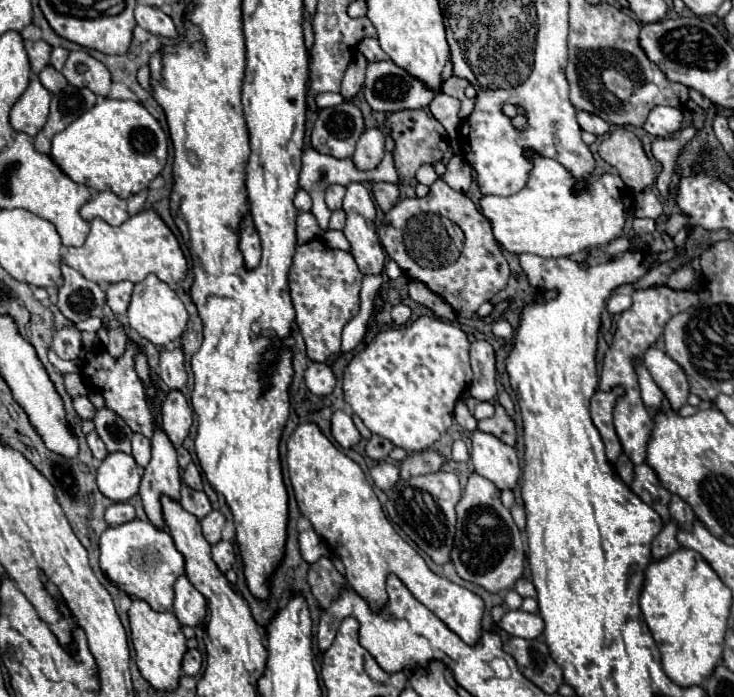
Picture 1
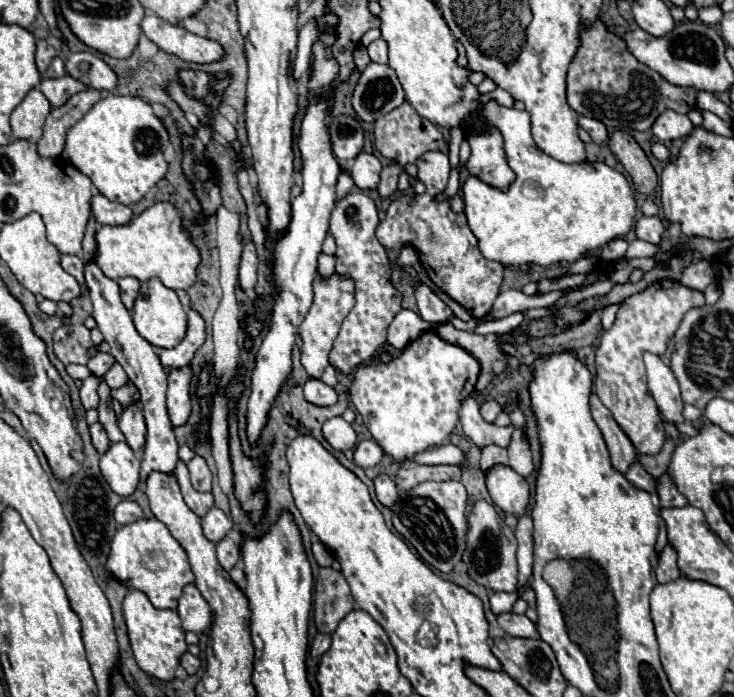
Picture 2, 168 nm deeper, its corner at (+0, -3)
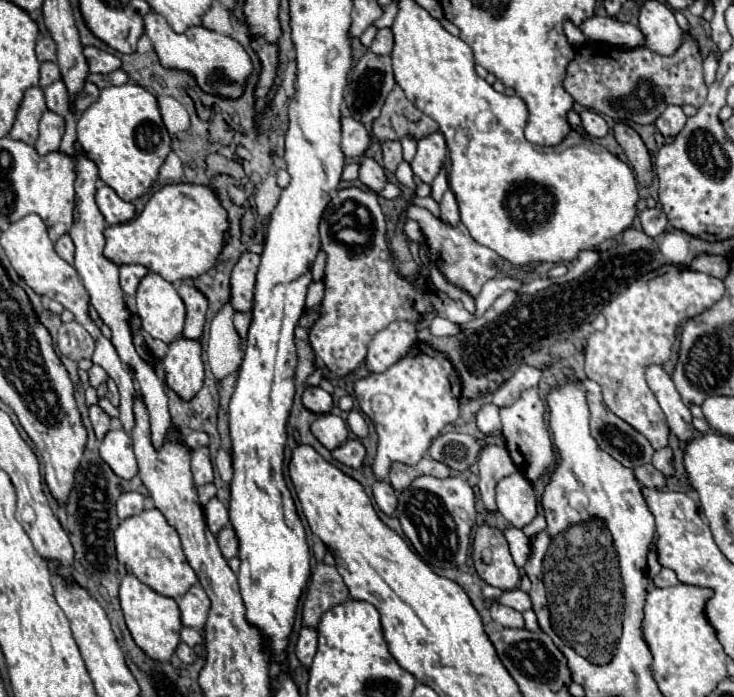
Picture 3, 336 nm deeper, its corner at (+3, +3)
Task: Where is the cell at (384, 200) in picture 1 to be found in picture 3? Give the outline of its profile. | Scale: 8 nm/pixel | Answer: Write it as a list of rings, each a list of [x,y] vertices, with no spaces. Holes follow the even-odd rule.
[[[398,140],[392,142],[382,142],[382,152],[384,152],[384,168],[394,172],[396,166],[402,162],[402,146]]]

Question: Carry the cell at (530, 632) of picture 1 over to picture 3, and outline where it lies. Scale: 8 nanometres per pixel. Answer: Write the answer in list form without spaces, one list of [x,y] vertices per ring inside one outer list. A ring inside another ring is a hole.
[[[492,604],[490,614],[504,628],[524,628],[524,618],[514,608],[508,608],[508,606],[502,606],[502,604]]]

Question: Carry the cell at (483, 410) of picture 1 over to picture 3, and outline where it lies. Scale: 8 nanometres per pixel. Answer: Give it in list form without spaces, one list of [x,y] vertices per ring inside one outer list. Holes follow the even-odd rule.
[[[528,388],[524,390],[516,402],[512,402],[510,406],[500,408],[500,418],[502,418],[502,436],[506,440],[506,450],[512,458],[512,462],[516,464],[516,468],[530,480],[538,480],[556,460],[554,456],[554,446],[552,446],[552,438],[550,432],[544,424],[544,412],[546,406],[538,394],[538,388]]]

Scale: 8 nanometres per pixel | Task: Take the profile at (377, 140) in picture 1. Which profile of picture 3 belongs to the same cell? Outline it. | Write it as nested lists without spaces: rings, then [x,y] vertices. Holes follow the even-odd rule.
[[[364,156],[364,158],[360,158],[360,182],[364,186],[372,188],[374,192],[382,192],[382,188],[388,182],[386,170],[378,162],[374,162],[372,158]]]

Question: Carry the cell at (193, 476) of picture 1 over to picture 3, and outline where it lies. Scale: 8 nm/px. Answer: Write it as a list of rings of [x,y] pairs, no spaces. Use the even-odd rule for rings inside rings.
[[[208,446],[192,452],[192,474],[196,484],[208,484],[214,480],[214,468],[212,468]]]

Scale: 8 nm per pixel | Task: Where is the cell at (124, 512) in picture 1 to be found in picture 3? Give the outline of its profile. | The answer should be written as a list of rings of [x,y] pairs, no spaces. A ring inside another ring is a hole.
[[[126,492],[118,498],[116,510],[118,510],[120,520],[130,518],[134,514],[140,514],[144,510],[144,496],[140,492]]]

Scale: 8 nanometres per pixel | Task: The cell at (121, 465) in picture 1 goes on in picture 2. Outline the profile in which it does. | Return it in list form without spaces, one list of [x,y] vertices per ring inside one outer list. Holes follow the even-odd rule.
[[[117,442],[101,456],[99,468],[111,490],[123,498],[131,496],[139,484],[139,458],[125,444]]]

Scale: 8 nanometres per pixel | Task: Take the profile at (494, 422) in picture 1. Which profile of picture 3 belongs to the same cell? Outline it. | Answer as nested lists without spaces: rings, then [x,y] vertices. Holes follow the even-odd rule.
[[[490,444],[480,452],[480,462],[478,462],[480,484],[478,486],[480,486],[482,502],[488,512],[496,512],[496,500],[494,500],[496,482],[500,482],[500,478],[506,478],[514,472],[518,472],[518,468],[510,460],[504,446]]]

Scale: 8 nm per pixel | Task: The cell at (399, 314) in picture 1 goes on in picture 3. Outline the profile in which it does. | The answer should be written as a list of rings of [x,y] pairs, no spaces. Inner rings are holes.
[[[392,322],[388,328],[380,330],[366,354],[368,372],[380,374],[396,364],[416,342],[416,326],[410,322]]]

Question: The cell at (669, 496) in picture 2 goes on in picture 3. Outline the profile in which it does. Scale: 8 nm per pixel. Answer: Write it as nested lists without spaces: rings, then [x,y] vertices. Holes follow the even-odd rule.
[[[664,446],[664,448],[656,450],[656,452],[654,452],[654,458],[652,458],[652,464],[654,464],[654,468],[658,468],[662,474],[672,476],[672,474],[674,474],[672,448],[670,448],[670,446]]]

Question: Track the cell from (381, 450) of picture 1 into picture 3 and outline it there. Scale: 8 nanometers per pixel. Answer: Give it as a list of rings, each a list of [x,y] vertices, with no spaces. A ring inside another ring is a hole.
[[[348,440],[342,446],[338,446],[336,450],[332,450],[332,458],[350,468],[360,468],[364,454],[366,454],[366,448],[358,440]]]

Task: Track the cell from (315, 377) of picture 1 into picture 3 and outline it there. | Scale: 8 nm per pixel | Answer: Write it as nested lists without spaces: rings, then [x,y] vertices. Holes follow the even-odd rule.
[[[308,386],[302,394],[302,404],[314,414],[328,414],[332,410],[332,396],[322,388]]]

